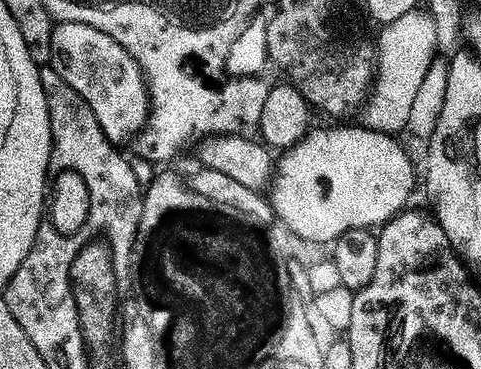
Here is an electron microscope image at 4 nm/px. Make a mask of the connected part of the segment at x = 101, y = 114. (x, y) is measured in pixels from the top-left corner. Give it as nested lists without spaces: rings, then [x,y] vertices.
[[[62,21],[54,24],[51,35],[51,67],[63,75],[63,80],[95,111],[99,127],[111,144],[121,147],[124,141],[132,142],[149,121],[151,102],[145,76],[135,59],[111,35],[103,35],[87,23]]]

